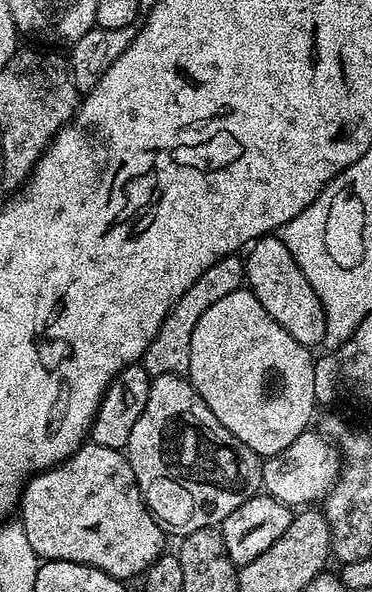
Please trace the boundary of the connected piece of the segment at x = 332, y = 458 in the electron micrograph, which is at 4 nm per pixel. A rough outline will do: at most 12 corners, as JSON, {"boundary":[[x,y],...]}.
{"boundary":[[307,429],[262,466],[263,490],[289,507],[337,483],[342,459]]}

